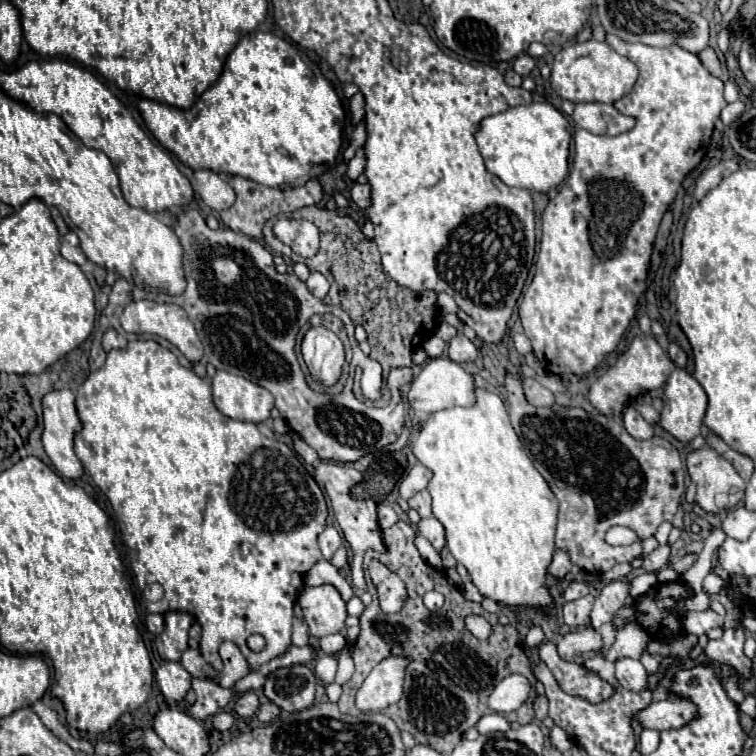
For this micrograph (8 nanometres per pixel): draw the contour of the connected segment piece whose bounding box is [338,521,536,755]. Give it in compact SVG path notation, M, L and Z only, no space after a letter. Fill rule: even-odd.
M398 521L390 529L384 529L384 545L386 553L368 551L364 557L364 567L368 567L370 559L382 561L388 569L392 569L408 587L408 603L396 615L386 615L376 605L376 589L368 583L368 591L374 601L360 615L360 637L352 647L352 657L356 663L356 671L352 679L344 685L338 707L346 715L358 715L360 711L354 705L354 695L362 681L368 677L372 667L376 667L382 659L390 655L408 655L412 663L408 665L406 691L404 697L390 707L390 717L402 729L414 735L414 739L422 745L428 745L444 755L450 755L454 745L464 737L464 733L478 723L478 719L490 713L488 697L492 687L512 673L524 675L534 687L536 679L530 669L528 655L522 647L520 635L510 625L500 625L498 615L484 611L478 603L464 599L462 591L446 581L446 573L430 567L418 553L414 545L416 529L406 521ZM426 591L440 591L446 597L446 603L440 611L428 611L422 603ZM480 613L490 625L492 635L482 643L466 629L464 619L468 615ZM390 627L390 637L388 637Z

